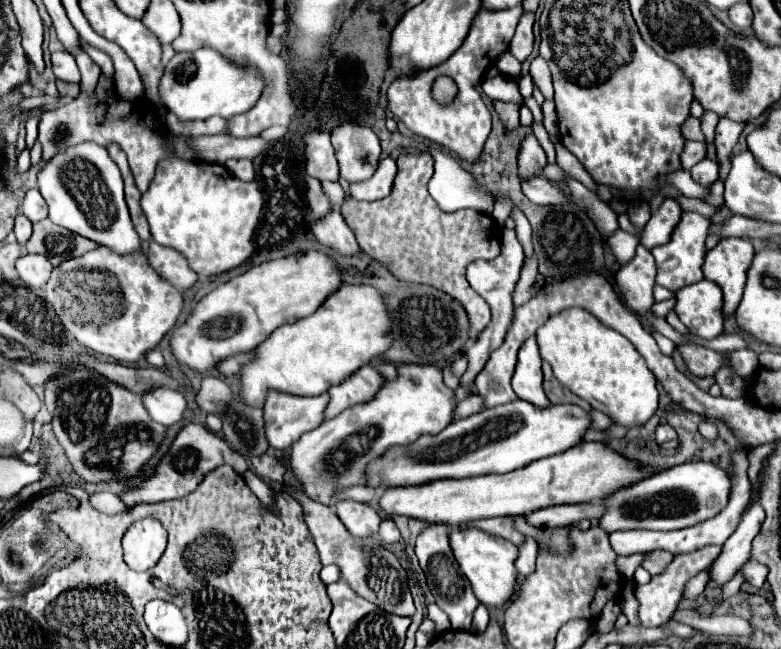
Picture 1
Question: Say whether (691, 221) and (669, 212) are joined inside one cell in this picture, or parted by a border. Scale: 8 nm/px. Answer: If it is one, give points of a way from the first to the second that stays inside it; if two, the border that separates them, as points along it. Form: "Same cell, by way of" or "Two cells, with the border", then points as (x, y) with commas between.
Two cells, with the border (651, 249), (655, 248), (656, 246), (665, 244), (667, 241), (669, 241), (673, 229), (678, 225), (678, 222), (682, 218), (683, 211)

